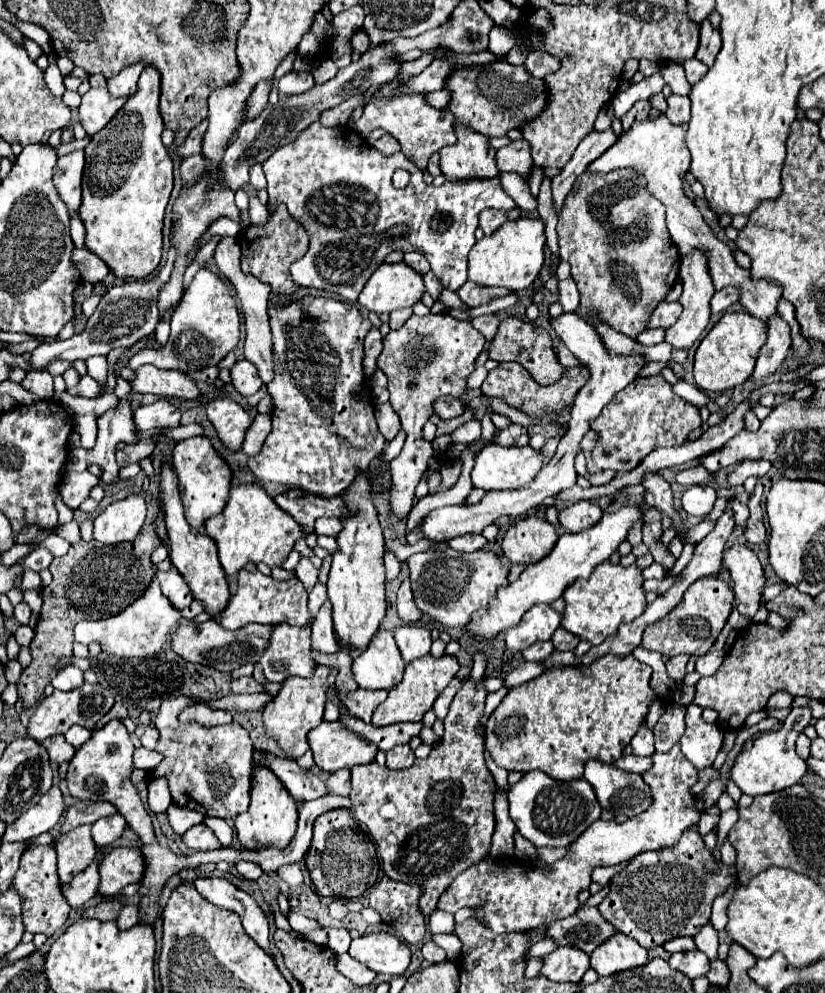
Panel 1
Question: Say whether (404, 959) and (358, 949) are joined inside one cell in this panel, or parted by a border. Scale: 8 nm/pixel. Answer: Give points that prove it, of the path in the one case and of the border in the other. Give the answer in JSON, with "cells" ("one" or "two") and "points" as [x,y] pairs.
{"cells":"one","points":[[381,956]]}

